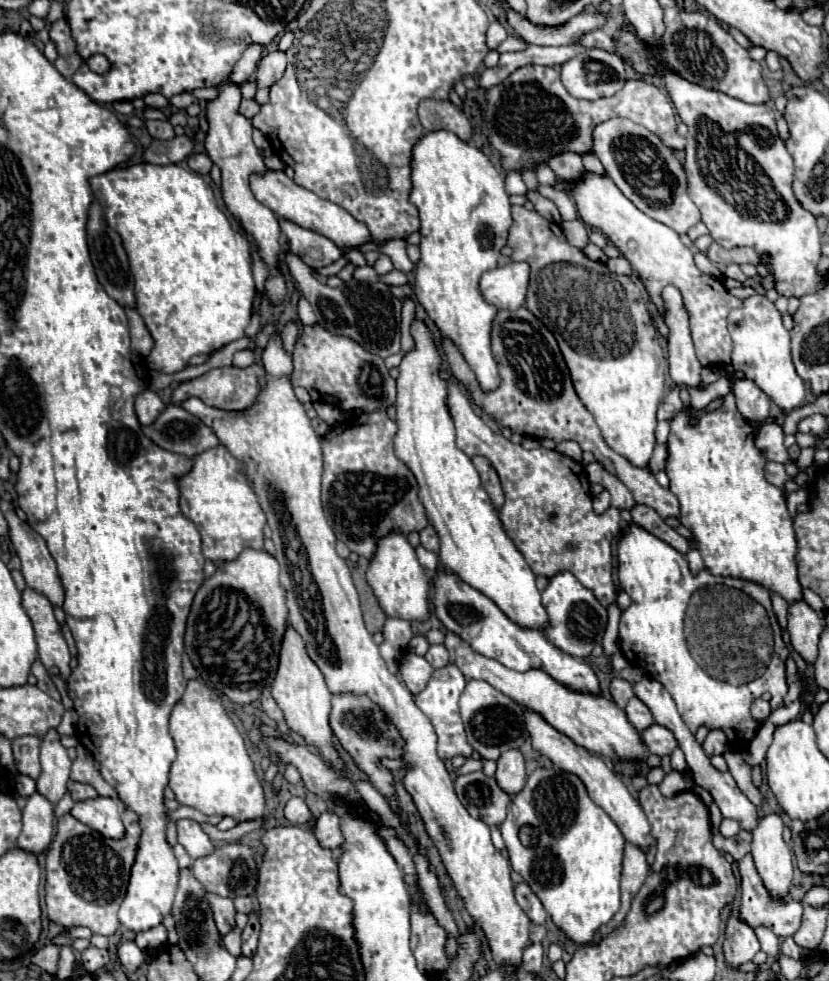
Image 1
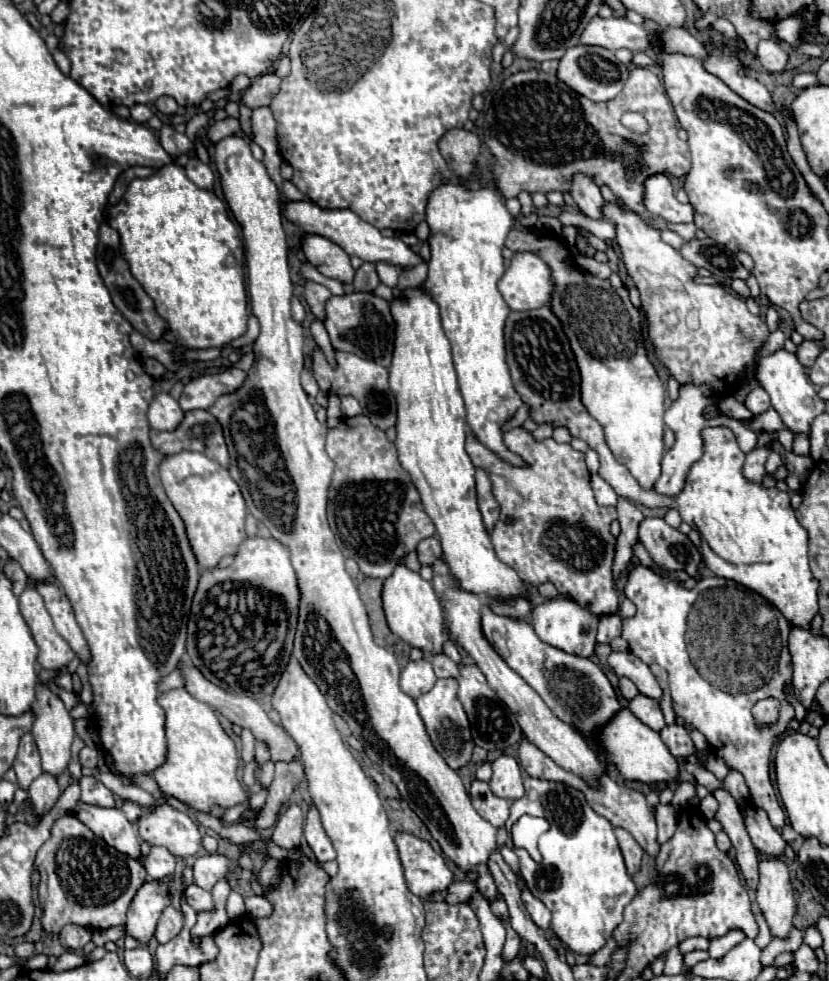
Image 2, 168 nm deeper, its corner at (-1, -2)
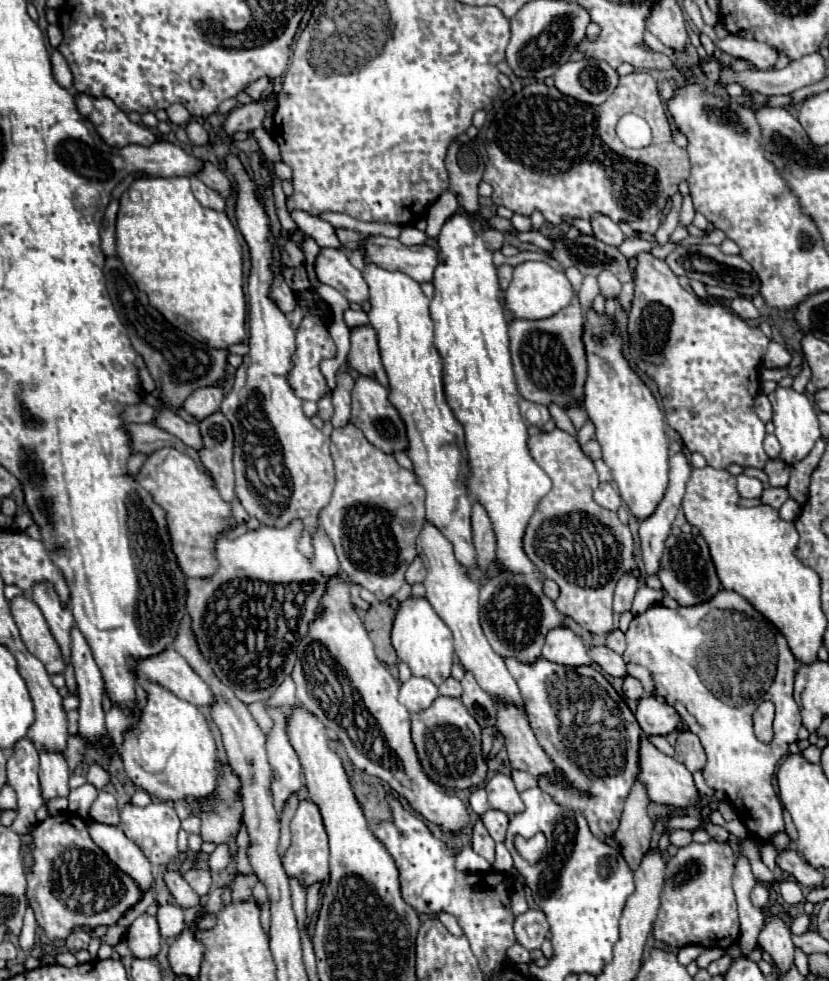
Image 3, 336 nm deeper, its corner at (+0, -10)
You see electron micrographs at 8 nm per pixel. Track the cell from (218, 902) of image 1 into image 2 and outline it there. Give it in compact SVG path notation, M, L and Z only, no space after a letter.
M195 884L187 886L187 890L185 890L185 900L187 900L187 904L189 904L193 910L197 910L197 912L213 908L213 898L211 898L211 894L209 894L207 890L195 886Z

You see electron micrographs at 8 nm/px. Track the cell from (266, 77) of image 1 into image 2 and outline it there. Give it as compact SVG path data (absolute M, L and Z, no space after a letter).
M267 72L265 76L257 76L251 86L243 92L241 96L241 104L245 104L247 108L259 108L259 106L269 106L269 102L273 100L273 96L277 94L277 88L281 84L281 78L275 76L273 72Z

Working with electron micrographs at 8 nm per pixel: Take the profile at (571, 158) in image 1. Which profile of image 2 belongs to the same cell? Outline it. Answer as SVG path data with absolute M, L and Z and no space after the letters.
M575 176L571 196L585 216L593 220L605 220L601 212L605 198L601 196L601 190L597 188L597 184L593 184L593 180L589 180L587 176Z

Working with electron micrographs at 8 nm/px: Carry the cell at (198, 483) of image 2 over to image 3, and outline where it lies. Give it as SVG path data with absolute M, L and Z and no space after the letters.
M174 448L156 450L144 462L136 478L152 494L152 498L164 510L168 510L166 520L172 536L172 550L182 572L188 578L212 576L218 570L218 560L214 552L216 540L222 532L228 530L232 518L232 504L220 496L218 486L212 482L212 478L204 470L200 470L190 456Z

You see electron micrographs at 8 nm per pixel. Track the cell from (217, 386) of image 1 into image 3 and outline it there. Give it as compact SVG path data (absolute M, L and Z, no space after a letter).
M206 386L198 388L184 400L184 410L194 416L196 420L202 420L216 412L220 408L220 402L224 398L224 390L220 386Z

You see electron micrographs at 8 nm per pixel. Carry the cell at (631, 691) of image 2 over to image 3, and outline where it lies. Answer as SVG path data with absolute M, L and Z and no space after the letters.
M626 676L626 678L624 678L622 690L624 690L624 694L626 694L628 698L632 698L632 700L640 700L640 698L644 696L644 690L642 690L640 680L636 680L636 678L632 678L632 676Z

